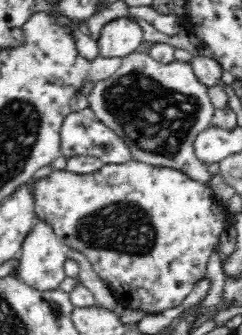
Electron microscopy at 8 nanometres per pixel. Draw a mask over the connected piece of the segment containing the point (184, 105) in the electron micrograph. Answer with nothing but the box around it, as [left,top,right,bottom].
[88,48,216,183]

